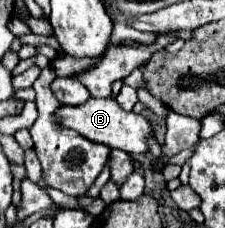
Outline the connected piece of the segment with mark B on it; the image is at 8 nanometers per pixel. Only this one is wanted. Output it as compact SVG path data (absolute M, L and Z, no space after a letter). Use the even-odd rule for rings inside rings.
M90 98L88 102L80 104L80 106L60 106L54 112L54 118L60 126L76 130L78 134L86 136L92 142L108 144L110 148L124 150L128 154L148 152L146 134L152 130L152 126L148 124L148 120L144 116L122 110L114 98Z

